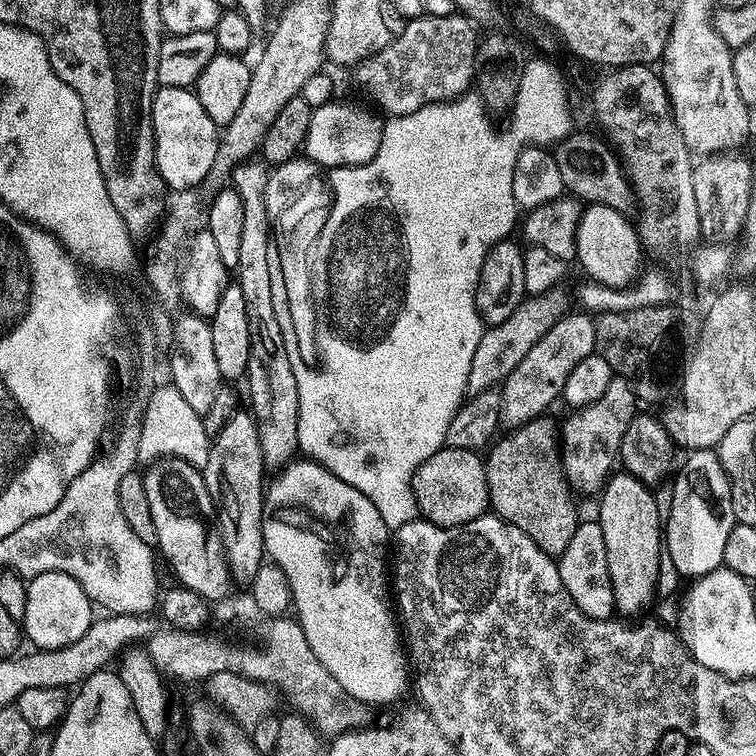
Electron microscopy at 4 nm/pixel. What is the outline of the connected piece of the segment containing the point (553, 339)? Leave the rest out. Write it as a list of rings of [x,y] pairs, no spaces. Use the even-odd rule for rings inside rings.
[[[561,315],[556,325],[530,350],[526,350],[526,358],[514,366],[514,370],[504,379],[502,385],[502,420],[509,429],[515,430],[521,424],[528,424],[537,416],[545,415],[555,400],[559,401],[564,394],[566,378],[570,378],[570,370],[582,362],[582,358],[596,352],[596,322],[591,315]]]

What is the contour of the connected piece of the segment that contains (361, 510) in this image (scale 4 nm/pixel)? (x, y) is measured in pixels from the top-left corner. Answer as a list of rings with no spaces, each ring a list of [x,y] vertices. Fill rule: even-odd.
[[[293,459],[275,476],[276,512],[265,511],[262,518],[264,550],[267,559],[278,565],[290,582],[292,608],[297,612],[306,642],[310,642],[310,650],[314,650],[314,658],[334,674],[346,694],[365,706],[398,699],[410,688],[410,661],[390,603],[390,529],[382,522],[382,514],[378,514],[374,502],[362,490],[346,486],[342,478],[313,460]]]

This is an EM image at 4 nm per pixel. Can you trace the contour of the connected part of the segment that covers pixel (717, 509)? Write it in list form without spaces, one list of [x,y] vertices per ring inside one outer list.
[[[671,496],[670,514],[664,522],[664,550],[673,559],[674,568],[688,580],[707,576],[723,565],[727,535],[737,523],[732,496]]]

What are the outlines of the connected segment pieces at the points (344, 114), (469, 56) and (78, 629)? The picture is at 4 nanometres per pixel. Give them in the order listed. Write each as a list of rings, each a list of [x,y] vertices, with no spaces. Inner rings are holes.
[[[339,102],[313,108],[302,147],[303,155],[324,170],[352,168],[356,164],[366,163],[370,158],[374,158],[382,142],[385,126],[385,121],[379,120],[380,116],[375,111],[372,112],[367,112],[364,108],[355,108],[352,104],[339,104]]]
[[[456,12],[408,20],[389,46],[355,65],[356,84],[389,117],[405,116],[426,104],[456,99],[469,91],[475,79],[478,34],[474,31],[472,22]]]
[[[44,573],[29,579],[26,587],[26,614],[22,632],[33,649],[53,649],[78,643],[94,621],[94,605],[85,590],[66,573]]]

